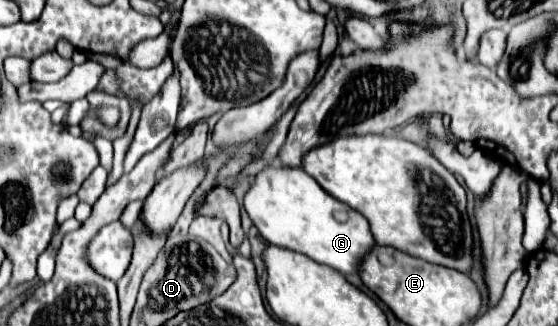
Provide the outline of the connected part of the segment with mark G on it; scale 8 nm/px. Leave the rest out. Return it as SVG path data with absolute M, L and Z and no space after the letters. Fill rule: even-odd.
M267 165L257 173L243 197L243 207L267 243L303 253L317 263L325 263L343 275L355 273L363 255L375 245L367 219L333 199L301 167Z

